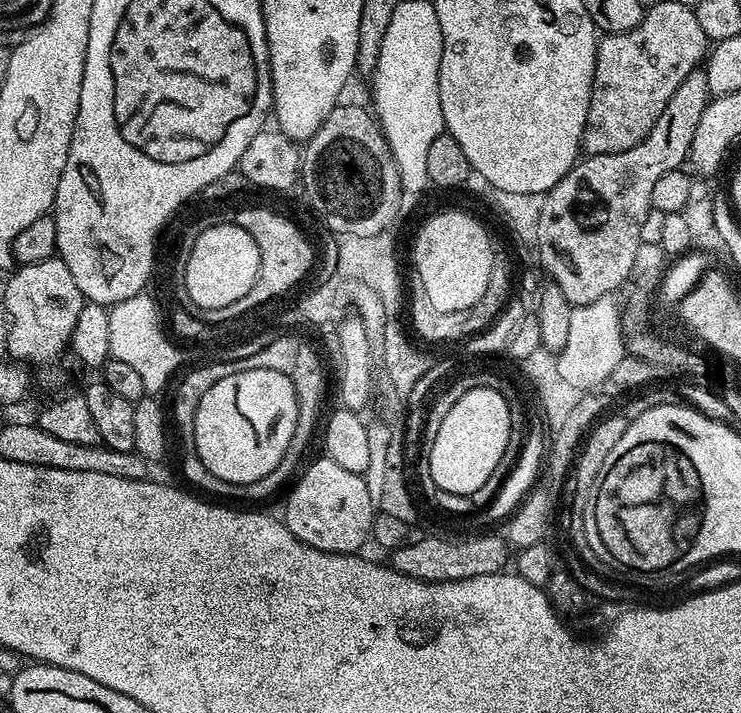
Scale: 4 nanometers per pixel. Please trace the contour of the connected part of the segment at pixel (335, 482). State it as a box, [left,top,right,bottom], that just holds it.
[284,458,374,554]

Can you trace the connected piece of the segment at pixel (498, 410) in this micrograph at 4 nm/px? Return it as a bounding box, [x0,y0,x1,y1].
[428,388,510,496]

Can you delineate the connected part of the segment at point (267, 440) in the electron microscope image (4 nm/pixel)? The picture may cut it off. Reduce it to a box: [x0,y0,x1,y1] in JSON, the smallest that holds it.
[190,370,301,484]

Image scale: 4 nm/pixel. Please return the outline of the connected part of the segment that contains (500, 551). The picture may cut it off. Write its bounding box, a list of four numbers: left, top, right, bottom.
[390,534,510,580]

